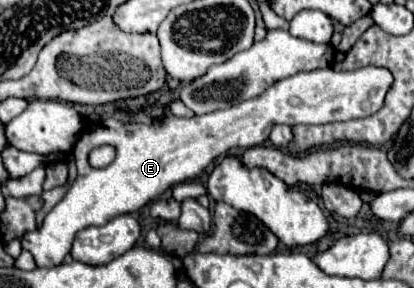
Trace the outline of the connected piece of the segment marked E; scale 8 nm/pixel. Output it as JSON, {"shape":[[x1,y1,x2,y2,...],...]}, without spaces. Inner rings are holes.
{"shape":[[366,66,350,72,318,68,278,80,264,94,252,100,204,116,176,118,166,114,160,122,152,124,132,124,116,118,98,120,86,128,78,138,78,146,72,150,78,170,76,180,68,188,66,196,46,214,42,226,20,238,22,248,32,252,38,266,58,266,70,252,76,232,88,226,108,224,120,214,140,210,174,184,202,174,210,162,226,154,230,148,252,148,264,144,276,124,328,124,372,116,384,106,384,98,392,88,392,82,392,72,382,66],[102,144,112,144,116,148,116,158,106,168,92,168,88,164,88,154,92,148]]}

